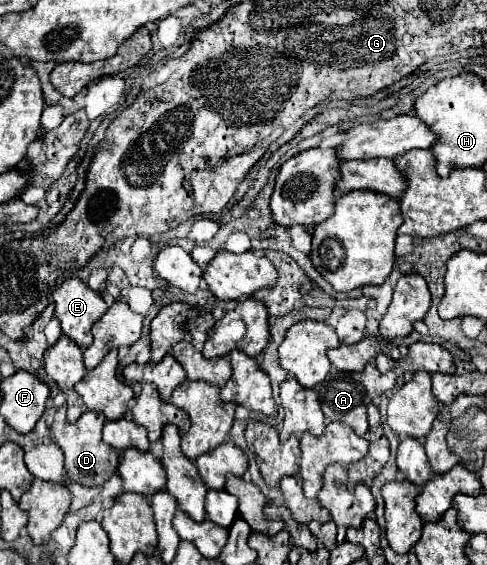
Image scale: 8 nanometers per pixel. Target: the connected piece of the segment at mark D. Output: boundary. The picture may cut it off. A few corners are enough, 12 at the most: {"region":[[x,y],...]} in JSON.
{"region":[[57,408],[53,442],[71,482],[93,488],[117,472],[119,452],[101,440],[105,418],[75,424]]}

